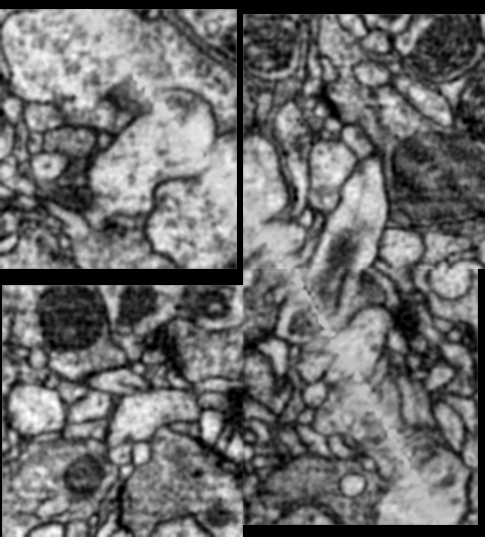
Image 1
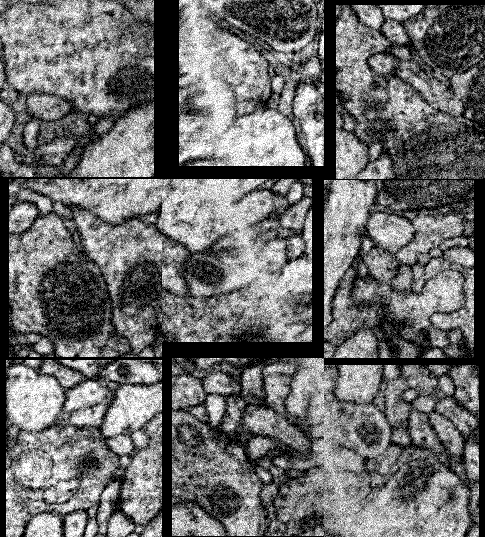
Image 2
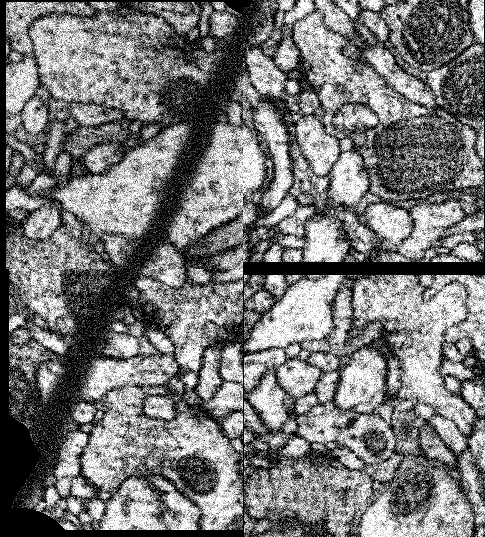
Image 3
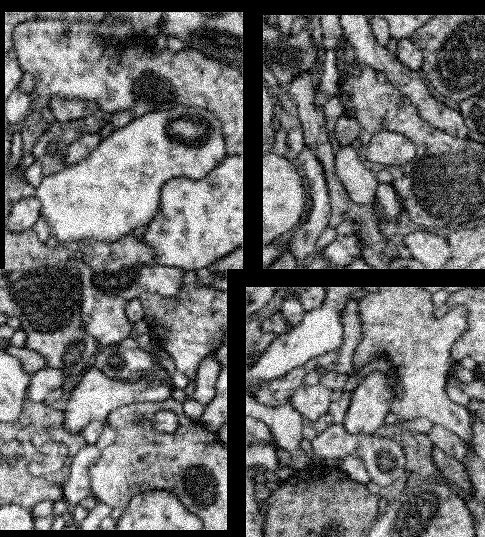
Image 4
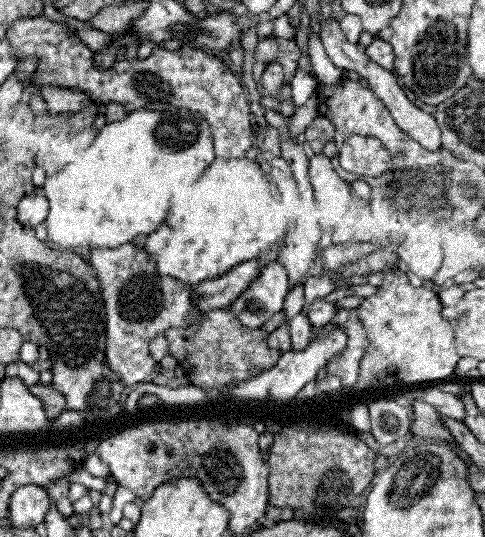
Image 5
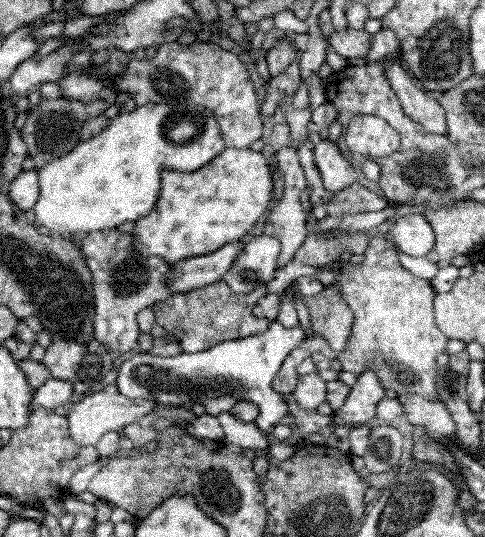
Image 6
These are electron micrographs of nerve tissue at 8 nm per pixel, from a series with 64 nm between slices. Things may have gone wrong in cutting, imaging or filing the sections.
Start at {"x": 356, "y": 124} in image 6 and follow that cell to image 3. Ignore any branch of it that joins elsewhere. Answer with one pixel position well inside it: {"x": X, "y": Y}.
{"x": 348, "y": 118}

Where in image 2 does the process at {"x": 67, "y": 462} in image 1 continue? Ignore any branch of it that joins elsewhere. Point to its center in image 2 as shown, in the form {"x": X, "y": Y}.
{"x": 12, "y": 483}

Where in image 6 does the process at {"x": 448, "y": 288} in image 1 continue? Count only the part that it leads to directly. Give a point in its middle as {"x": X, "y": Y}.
{"x": 395, "y": 333}

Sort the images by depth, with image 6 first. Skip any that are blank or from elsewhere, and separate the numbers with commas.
6, 5, 4, 3, 2, 1

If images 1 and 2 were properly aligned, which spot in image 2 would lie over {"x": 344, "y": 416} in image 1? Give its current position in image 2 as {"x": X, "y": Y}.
{"x": 332, "y": 423}

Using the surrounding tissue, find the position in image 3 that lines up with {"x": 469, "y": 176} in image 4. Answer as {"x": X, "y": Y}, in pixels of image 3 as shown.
{"x": 432, "y": 147}

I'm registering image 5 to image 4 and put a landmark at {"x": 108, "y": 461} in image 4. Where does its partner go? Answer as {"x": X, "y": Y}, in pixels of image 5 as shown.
{"x": 130, "y": 443}

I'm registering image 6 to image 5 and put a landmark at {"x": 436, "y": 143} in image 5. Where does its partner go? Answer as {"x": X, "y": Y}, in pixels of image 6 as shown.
{"x": 442, "y": 124}

